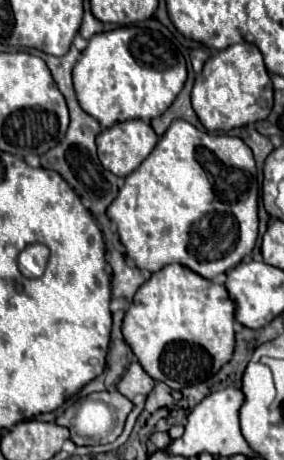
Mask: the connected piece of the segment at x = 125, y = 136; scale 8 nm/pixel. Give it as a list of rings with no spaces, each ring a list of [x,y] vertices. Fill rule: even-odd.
[[[117,122],[97,134],[97,156],[105,170],[123,178],[151,154],[157,140],[149,122]]]

